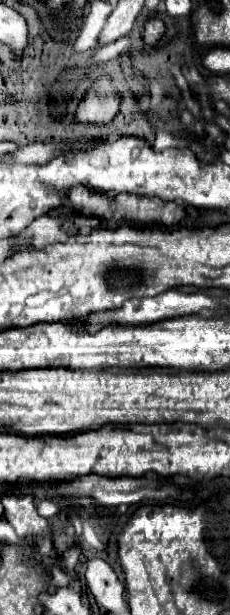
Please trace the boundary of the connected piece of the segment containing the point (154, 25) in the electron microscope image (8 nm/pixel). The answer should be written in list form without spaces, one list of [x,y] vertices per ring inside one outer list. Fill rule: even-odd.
[[[149,18],[145,24],[143,24],[143,30],[141,30],[141,38],[147,46],[159,46],[161,38],[165,34],[165,22],[159,20],[159,18]]]

